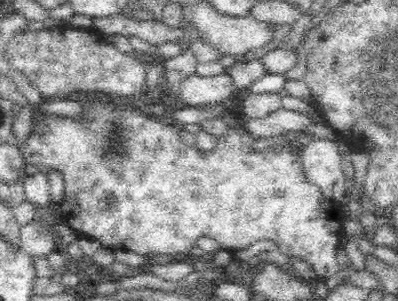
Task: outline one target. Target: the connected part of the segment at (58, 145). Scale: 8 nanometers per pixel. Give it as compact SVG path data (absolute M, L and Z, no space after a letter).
M98 100L90 104L83 104L83 114L77 118L64 117L55 114L49 114L39 119L39 122L33 127L31 136L27 138L20 153L26 164L47 166L51 171L59 171L63 175L63 200L59 200L60 219L67 227L81 237L87 237L97 240L103 248L115 251L135 252L135 254L179 254L185 255L191 251L200 237L209 237L217 241L217 245L223 250L237 252L248 249L255 242L262 240L273 241L279 247L283 254L288 257L300 258L306 262L315 272L317 281L331 280L339 272L337 265L337 250L341 244L341 238L344 237L343 222L344 214L340 204L335 204L329 198L323 195L322 189L315 184L307 181L302 168L302 159L299 154L291 152L289 147L279 147L277 144L266 148L263 151L256 151L251 147L251 143L259 138L247 134L239 126L230 128L227 126L222 136L215 138L217 140L211 151L202 152L196 145L191 147L181 142L182 137L177 126L172 126L168 121L163 121L151 116L146 110L139 112L137 106L131 106L131 110L123 110L125 106L114 106L111 100Z

